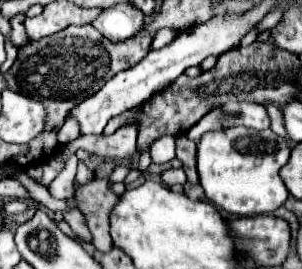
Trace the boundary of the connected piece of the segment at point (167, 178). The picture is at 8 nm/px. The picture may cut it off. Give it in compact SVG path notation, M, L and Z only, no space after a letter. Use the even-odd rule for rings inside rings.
M175 168L165 170L165 172L161 174L161 178L163 178L163 184L165 184L165 186L173 186L173 184L185 184L185 180L187 180L187 176L185 176L183 168L179 168L179 170L175 170Z

